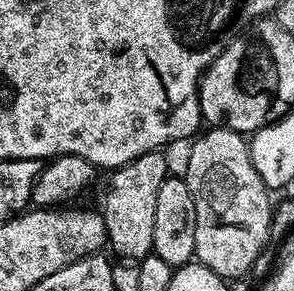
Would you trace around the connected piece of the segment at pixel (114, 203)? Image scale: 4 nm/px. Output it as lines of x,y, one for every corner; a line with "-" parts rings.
161,150
149,151
132,161
128,161
113,172
110,184
106,187
106,200
100,212
106,226
109,250
118,254
122,261
141,261
154,250
152,245
152,221
156,214
156,193
168,178
166,159

